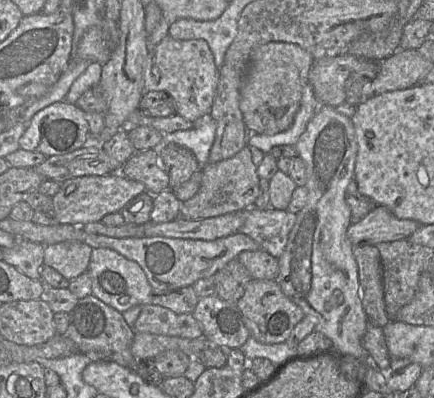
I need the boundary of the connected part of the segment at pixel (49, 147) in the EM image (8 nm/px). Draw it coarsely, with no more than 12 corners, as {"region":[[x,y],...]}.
{"region":[[60,101],[32,117],[19,148],[50,157],[89,142],[85,112]]}

